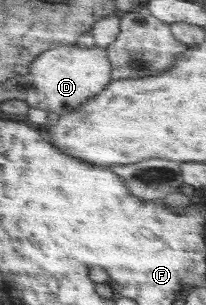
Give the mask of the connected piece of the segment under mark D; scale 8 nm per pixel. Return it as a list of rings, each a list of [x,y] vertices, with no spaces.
[[[59,45],[39,54],[29,66],[28,80],[23,81],[25,102],[31,108],[45,110],[57,115],[71,113],[79,105],[101,93],[111,82],[111,67],[105,48],[77,45]]]

